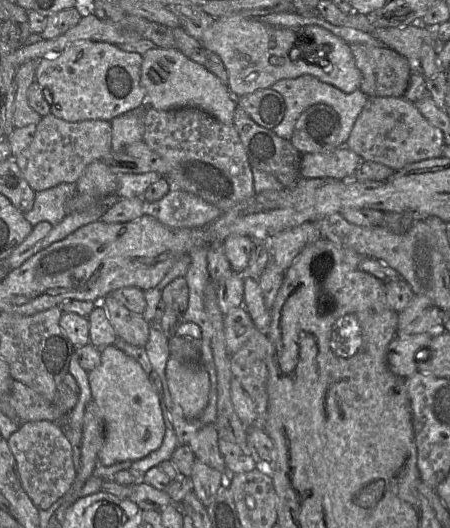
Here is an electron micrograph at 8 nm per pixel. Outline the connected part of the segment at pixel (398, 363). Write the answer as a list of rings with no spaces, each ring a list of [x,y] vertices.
[[[429,331],[412,335],[397,334],[389,343],[387,350],[387,364],[390,370],[403,378],[415,374],[418,371],[417,361],[429,357],[427,347],[432,336],[433,332]]]

